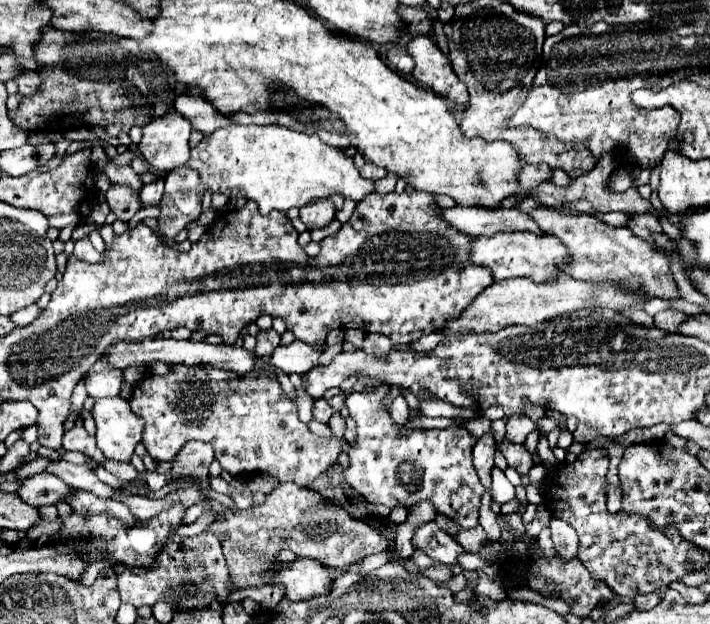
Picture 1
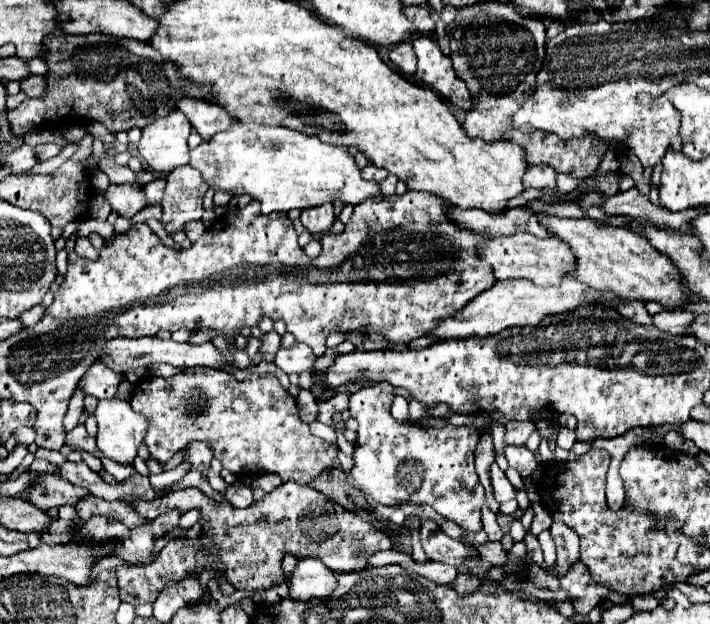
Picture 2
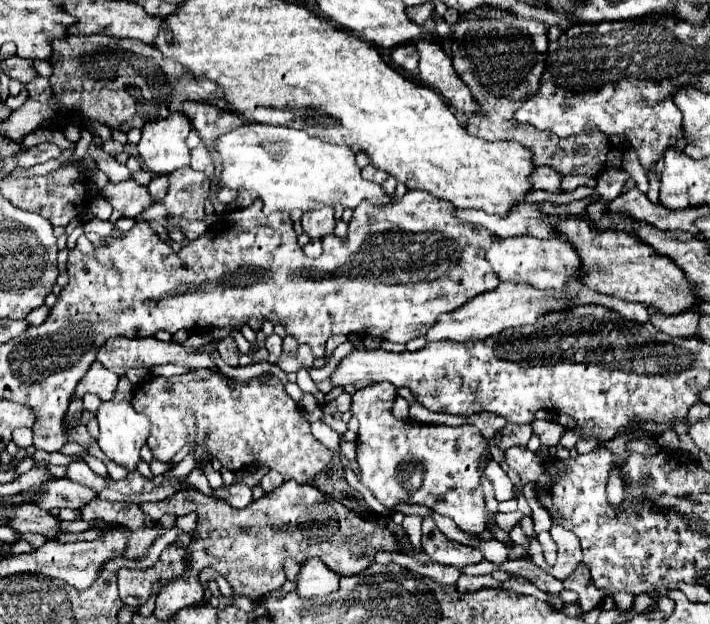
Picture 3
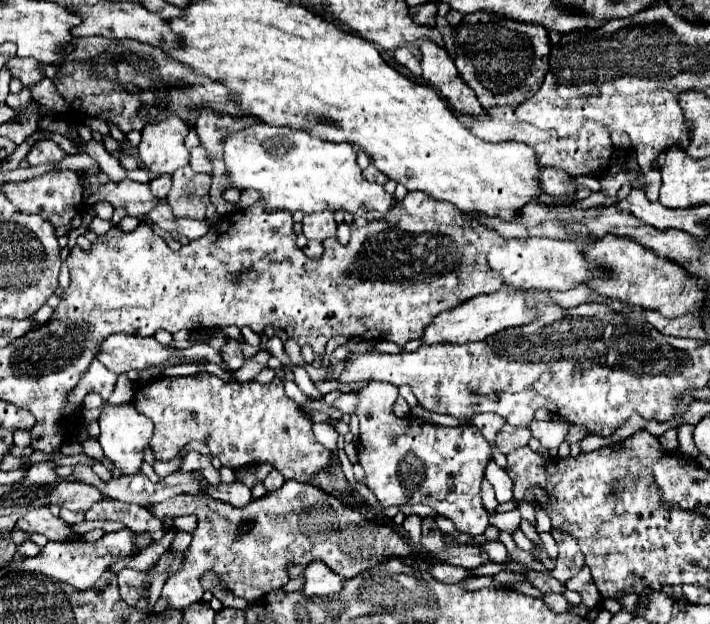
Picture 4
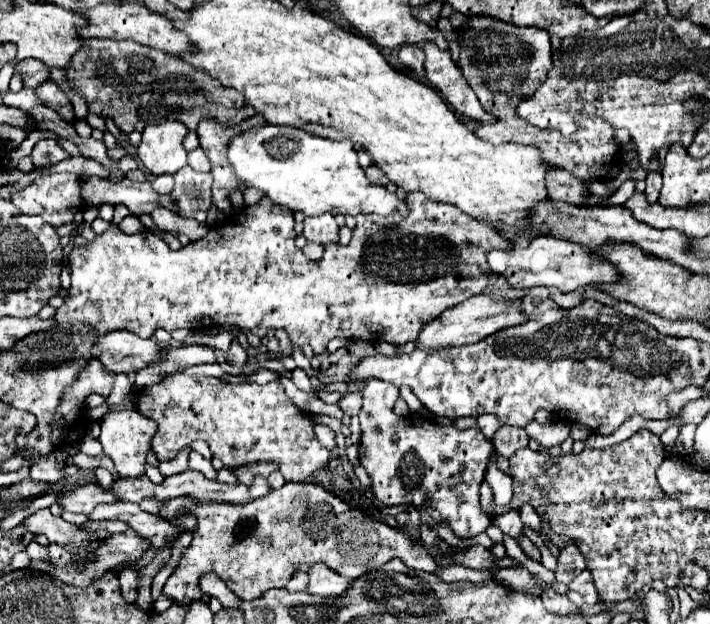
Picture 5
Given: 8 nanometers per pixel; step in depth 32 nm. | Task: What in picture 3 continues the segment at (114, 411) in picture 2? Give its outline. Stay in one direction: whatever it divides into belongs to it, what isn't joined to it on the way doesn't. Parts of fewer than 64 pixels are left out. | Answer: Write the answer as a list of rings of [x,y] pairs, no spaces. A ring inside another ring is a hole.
[[[102,402],[98,408],[98,424],[100,424],[100,436],[98,444],[102,452],[116,462],[118,466],[126,468],[128,472],[136,472],[136,466],[140,462],[140,448],[146,444],[150,434],[150,422],[144,414],[138,414],[130,402]]]

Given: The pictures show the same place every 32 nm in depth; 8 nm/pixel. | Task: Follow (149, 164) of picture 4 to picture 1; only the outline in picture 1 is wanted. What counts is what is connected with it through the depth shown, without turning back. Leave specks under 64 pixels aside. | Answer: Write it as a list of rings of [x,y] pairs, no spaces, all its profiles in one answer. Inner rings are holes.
[[[168,112],[142,128],[144,136],[138,150],[152,170],[166,174],[188,162],[190,130],[190,122],[180,112]]]

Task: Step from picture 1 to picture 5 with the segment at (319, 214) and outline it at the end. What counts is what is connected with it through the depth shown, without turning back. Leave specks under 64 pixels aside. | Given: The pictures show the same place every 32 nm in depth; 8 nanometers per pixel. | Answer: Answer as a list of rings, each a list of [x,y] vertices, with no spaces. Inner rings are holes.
[[[322,214],[316,218],[304,220],[304,238],[308,242],[320,244],[320,246],[338,244],[338,230],[340,230],[340,226],[336,224],[332,214]]]

